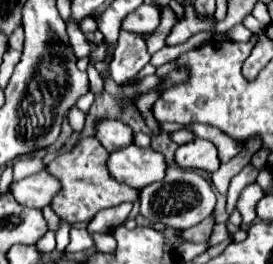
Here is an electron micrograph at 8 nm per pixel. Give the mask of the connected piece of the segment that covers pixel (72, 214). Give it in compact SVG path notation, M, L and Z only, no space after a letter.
M90 136L90 138L82 138L74 150L60 154L46 166L46 170L62 182L62 190L52 200L52 210L68 224L90 222L96 216L96 212L100 212L102 208L112 208L122 202L138 200L140 192L136 188L120 184L108 174L106 158L108 158L108 152L104 150L104 146L94 136Z

